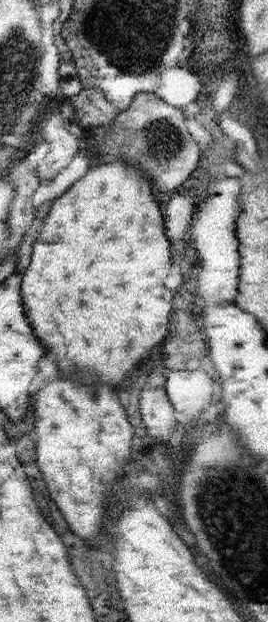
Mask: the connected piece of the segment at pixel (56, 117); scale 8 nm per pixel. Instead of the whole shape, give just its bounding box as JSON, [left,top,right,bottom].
[37,109,79,183]

